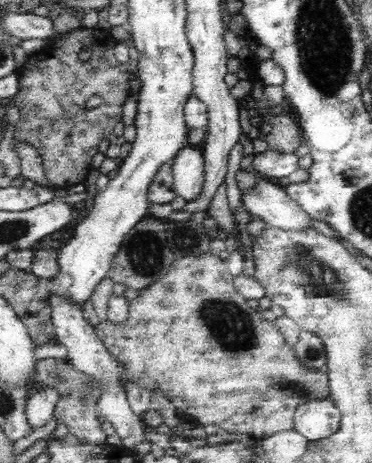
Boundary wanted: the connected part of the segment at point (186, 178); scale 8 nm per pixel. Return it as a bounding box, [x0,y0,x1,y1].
[173,146,205,202]

